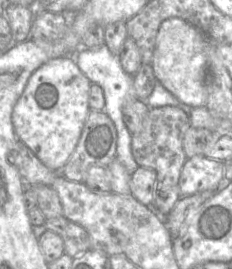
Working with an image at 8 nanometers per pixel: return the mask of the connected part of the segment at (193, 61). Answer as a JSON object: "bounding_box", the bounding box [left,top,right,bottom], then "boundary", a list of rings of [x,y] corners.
{"bounding_box":[151,18,208,108],"boundary":[[[181,18],[166,19],[159,27],[151,63],[154,75],[171,94],[192,108],[207,104],[208,47],[206,34]]]}

